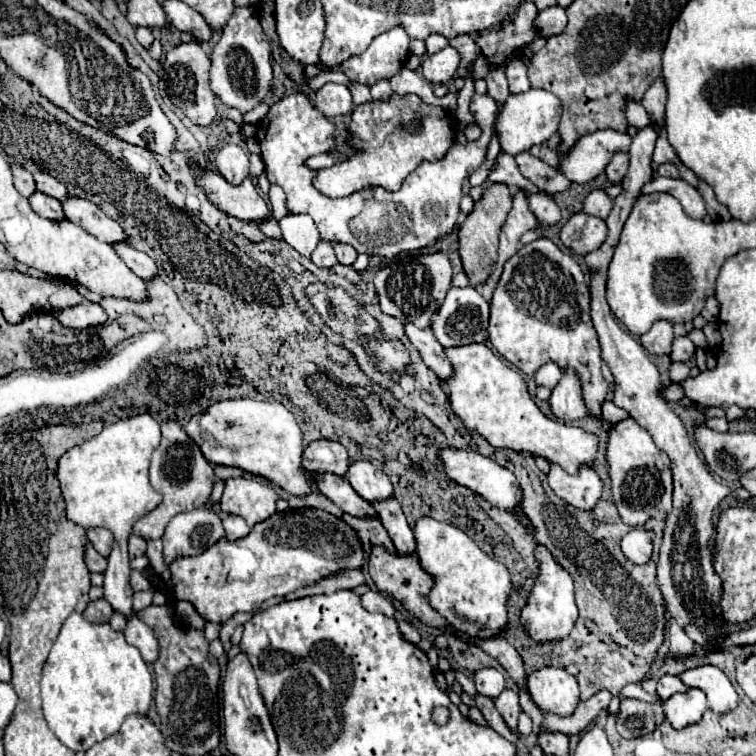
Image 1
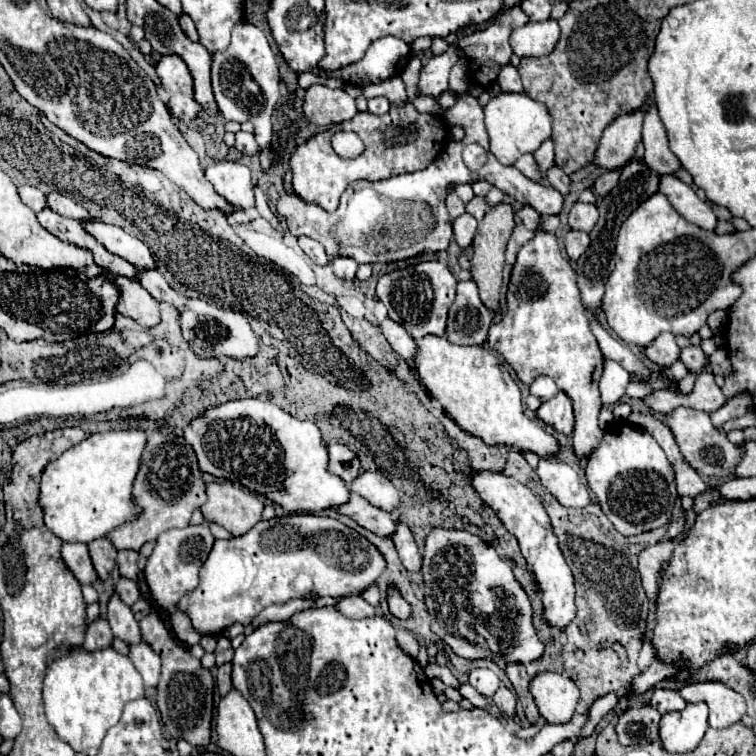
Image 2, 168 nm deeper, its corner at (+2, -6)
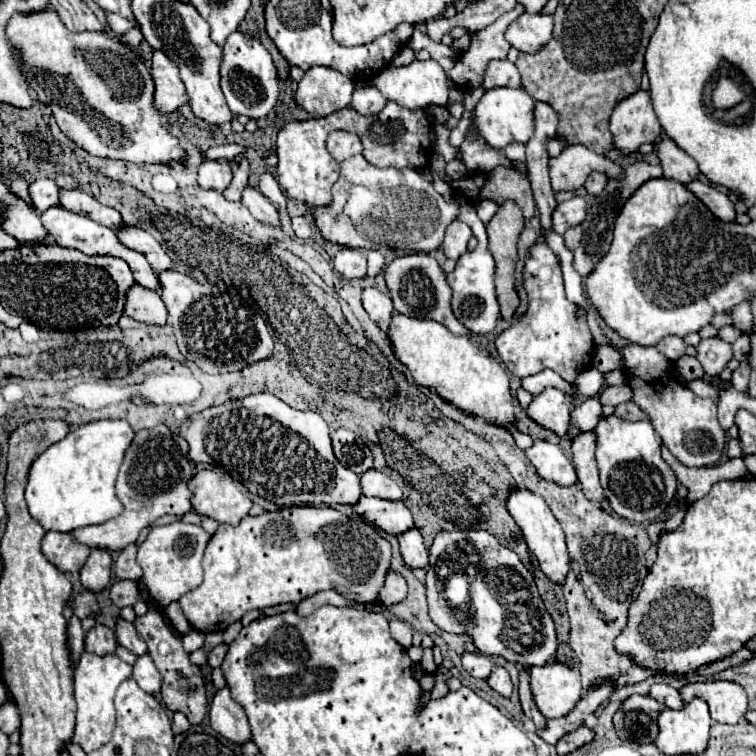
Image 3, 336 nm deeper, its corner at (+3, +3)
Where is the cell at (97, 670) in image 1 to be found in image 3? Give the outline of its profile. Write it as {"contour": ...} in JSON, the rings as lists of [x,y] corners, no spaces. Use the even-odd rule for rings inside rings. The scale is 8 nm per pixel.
{"contour":[[[83,652],[77,670],[75,670],[75,700],[77,700],[77,722],[75,722],[75,736],[73,742],[79,744],[85,752],[93,752],[101,746],[105,746],[113,734],[115,726],[115,706],[113,698],[119,688],[119,684],[127,678],[131,678],[133,666],[117,658],[115,654],[91,654]]]}

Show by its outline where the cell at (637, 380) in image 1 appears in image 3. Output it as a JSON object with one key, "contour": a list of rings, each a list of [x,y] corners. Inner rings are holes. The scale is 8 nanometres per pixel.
{"contour":[[[633,162],[633,164],[625,166],[625,174],[621,178],[611,178],[607,182],[605,190],[593,200],[593,206],[589,208],[589,214],[583,222],[583,240],[581,240],[579,248],[575,250],[575,260],[573,260],[573,268],[583,278],[587,278],[595,270],[597,262],[607,254],[607,250],[611,246],[611,240],[613,240],[613,226],[615,226],[615,220],[617,220],[617,214],[621,212],[621,206],[639,190],[641,184],[645,184],[651,178],[661,178],[661,176],[663,176],[661,166],[651,166],[647,162]]]}

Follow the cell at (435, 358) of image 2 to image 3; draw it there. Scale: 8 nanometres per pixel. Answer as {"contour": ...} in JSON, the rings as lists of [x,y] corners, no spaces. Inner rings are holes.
{"contour":[[[395,312],[389,338],[397,360],[409,368],[415,384],[435,390],[443,400],[455,404],[465,414],[483,418],[489,424],[505,428],[515,424],[509,376],[485,348],[471,340],[471,336],[455,336],[435,320],[415,320]]]}

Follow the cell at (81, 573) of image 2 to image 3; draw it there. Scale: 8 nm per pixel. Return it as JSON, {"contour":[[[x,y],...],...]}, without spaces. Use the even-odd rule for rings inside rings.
{"contour":[[[47,532],[41,548],[47,560],[61,572],[79,572],[91,552],[89,546],[79,544],[71,534],[61,532]]]}

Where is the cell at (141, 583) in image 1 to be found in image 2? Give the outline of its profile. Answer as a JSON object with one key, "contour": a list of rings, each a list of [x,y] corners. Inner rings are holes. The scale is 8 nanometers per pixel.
{"contour":[[[120,579],[120,581],[116,583],[116,595],[120,597],[120,601],[122,601],[124,605],[132,607],[132,605],[138,601],[140,591],[138,591],[138,585],[136,585],[134,581],[130,581],[130,579]]]}

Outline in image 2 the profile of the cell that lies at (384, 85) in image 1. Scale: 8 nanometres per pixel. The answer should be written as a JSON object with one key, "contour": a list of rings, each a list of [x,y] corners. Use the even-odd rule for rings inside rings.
{"contour":[[[374,97],[374,99],[368,99],[368,113],[374,113],[374,115],[384,115],[388,113],[390,109],[390,103],[386,97]]]}

